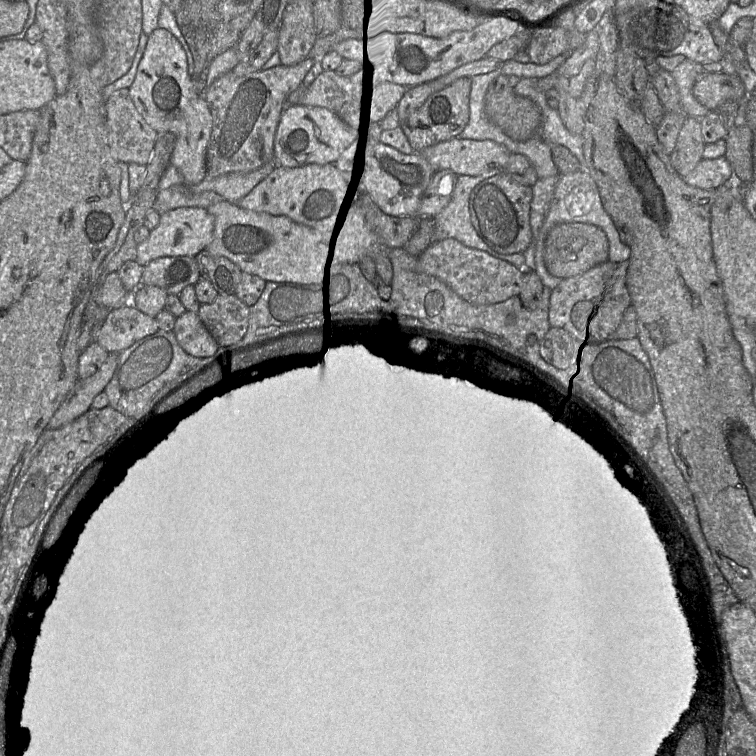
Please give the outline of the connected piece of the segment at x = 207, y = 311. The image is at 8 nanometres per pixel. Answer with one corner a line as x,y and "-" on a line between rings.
218,294
212,304
201,304
197,314
219,347
227,347
245,336
249,310
235,294

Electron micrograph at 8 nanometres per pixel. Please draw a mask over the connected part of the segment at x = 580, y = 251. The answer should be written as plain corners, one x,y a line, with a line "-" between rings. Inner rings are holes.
563,221
553,226
545,240
538,240
535,248
535,271
546,288
553,289
569,276
581,273
595,263
601,252
601,234
586,223

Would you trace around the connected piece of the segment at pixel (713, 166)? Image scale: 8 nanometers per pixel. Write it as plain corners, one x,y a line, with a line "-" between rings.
724,157
702,159
683,180
692,187
713,190
732,182
733,171

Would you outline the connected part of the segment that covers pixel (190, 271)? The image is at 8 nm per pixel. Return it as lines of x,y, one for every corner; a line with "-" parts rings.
161,257
144,266
141,285
157,286
168,295
179,295
186,286
195,285
200,276
195,257

